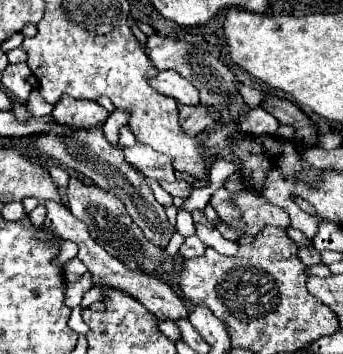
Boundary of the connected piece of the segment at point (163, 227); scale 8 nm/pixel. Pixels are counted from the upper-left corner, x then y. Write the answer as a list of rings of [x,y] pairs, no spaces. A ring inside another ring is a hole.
[[[52,120],[48,132],[34,134],[34,136],[30,136],[30,140],[42,154],[58,160],[64,168],[72,168],[72,170],[88,176],[96,186],[118,196],[124,202],[132,220],[142,228],[142,232],[146,234],[148,240],[152,240],[154,244],[158,244],[162,248],[168,244],[168,240],[174,234],[174,228],[168,224],[164,206],[156,202],[152,188],[146,182],[146,176],[140,170],[136,170],[132,164],[126,162],[124,148],[120,144],[112,144],[110,140],[106,140],[102,124],[98,124],[94,128],[74,128],[74,126],[66,126],[66,124]]]

